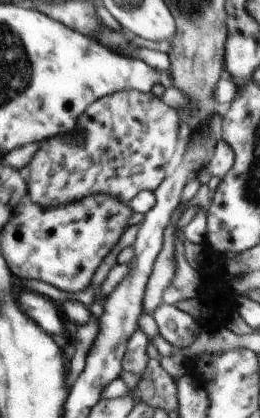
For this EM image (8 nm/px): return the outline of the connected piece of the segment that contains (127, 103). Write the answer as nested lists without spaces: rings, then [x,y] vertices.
[[[135,89],[114,92],[92,102],[77,118],[76,130],[82,141],[76,143],[59,135],[38,143],[38,149],[24,173],[28,183],[27,196],[34,203],[44,207],[64,205],[87,195],[105,193],[128,203],[141,191],[155,192],[165,178],[165,166],[179,140],[180,114],[177,109],[167,106],[151,91],[144,93]]]

